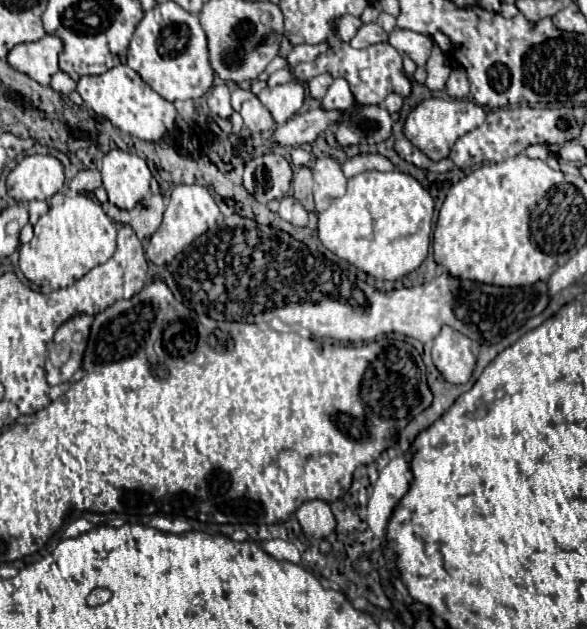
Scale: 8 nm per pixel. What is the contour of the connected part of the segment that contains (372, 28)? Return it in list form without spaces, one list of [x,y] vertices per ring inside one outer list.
[[[371,22],[371,24],[363,24],[363,28],[355,34],[355,38],[349,44],[353,48],[367,48],[367,46],[373,46],[385,40],[387,40],[387,32],[379,24]]]

